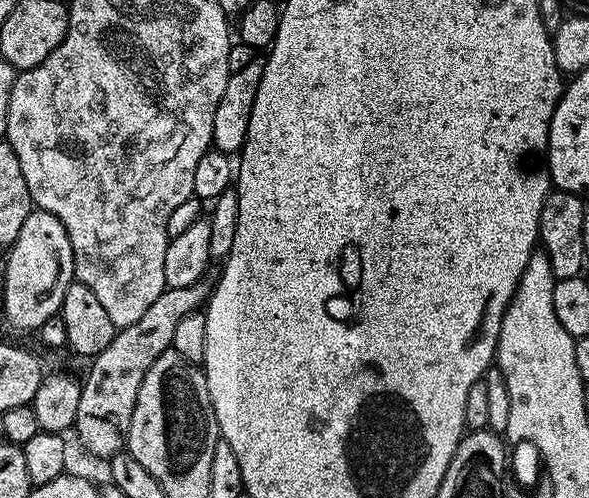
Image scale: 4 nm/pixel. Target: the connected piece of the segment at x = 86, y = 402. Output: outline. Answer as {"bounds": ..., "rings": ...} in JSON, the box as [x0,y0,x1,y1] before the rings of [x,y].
{"bounds":[72,283,208,459],"rings":[[[199,283],[179,289],[166,288],[160,299],[156,299],[156,303],[152,303],[152,307],[144,311],[144,315],[140,315],[136,323],[128,323],[128,327],[117,330],[112,343],[108,343],[108,347],[104,347],[104,351],[100,351],[100,355],[96,355],[89,362],[90,370],[86,373],[86,381],[81,382],[80,408],[76,411],[72,433],[73,436],[78,436],[79,443],[92,456],[109,459],[126,449],[126,436],[132,423],[132,411],[136,407],[136,395],[140,395],[140,383],[144,375],[148,375],[148,367],[152,367],[152,363],[156,363],[156,359],[160,359],[160,355],[164,355],[164,351],[171,348],[172,335],[176,335],[176,326],[180,319],[203,308],[208,297],[208,289],[204,286],[205,284]]]}

